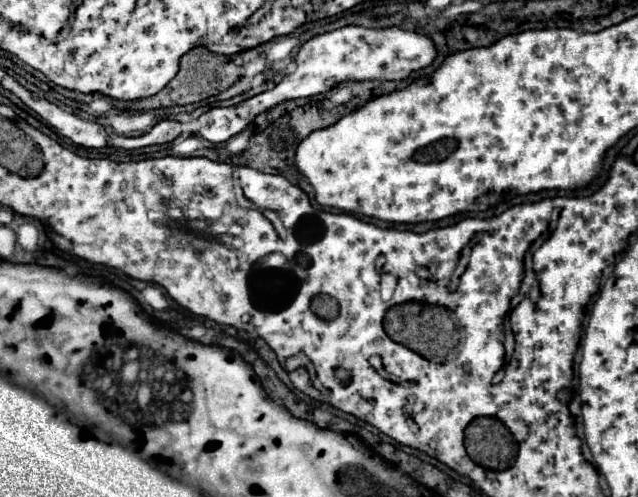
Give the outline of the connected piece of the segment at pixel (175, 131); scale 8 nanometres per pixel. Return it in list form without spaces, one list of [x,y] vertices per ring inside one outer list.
[[[165,119],[159,121],[149,133],[141,135],[141,137],[119,137],[119,135],[111,135],[111,145],[115,147],[123,147],[123,149],[139,149],[139,147],[147,147],[147,145],[159,145],[159,143],[169,143],[173,139],[177,139],[181,135],[181,123]]]

